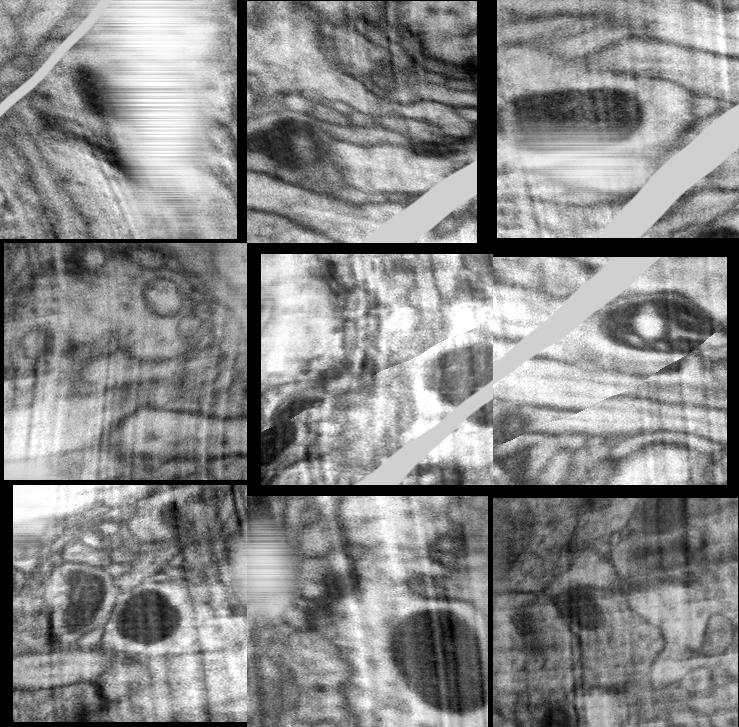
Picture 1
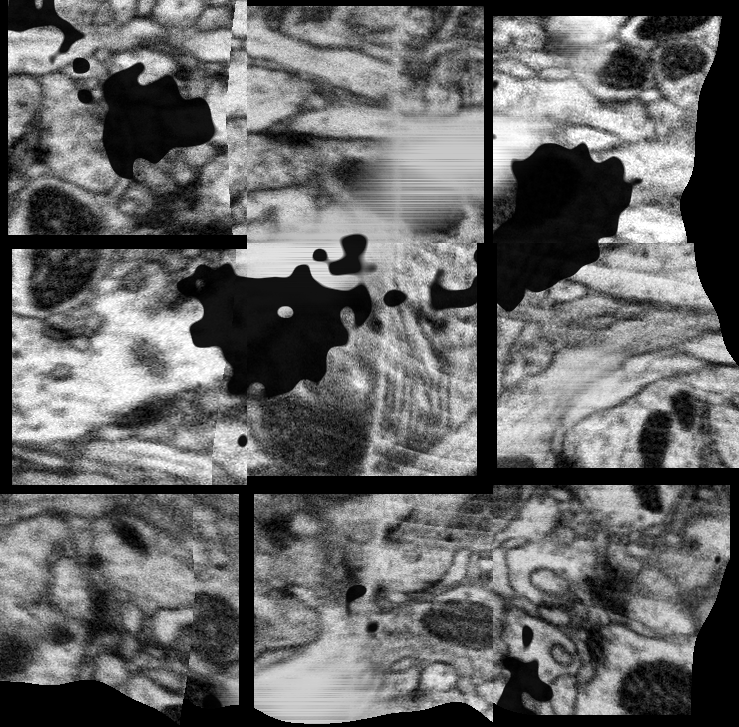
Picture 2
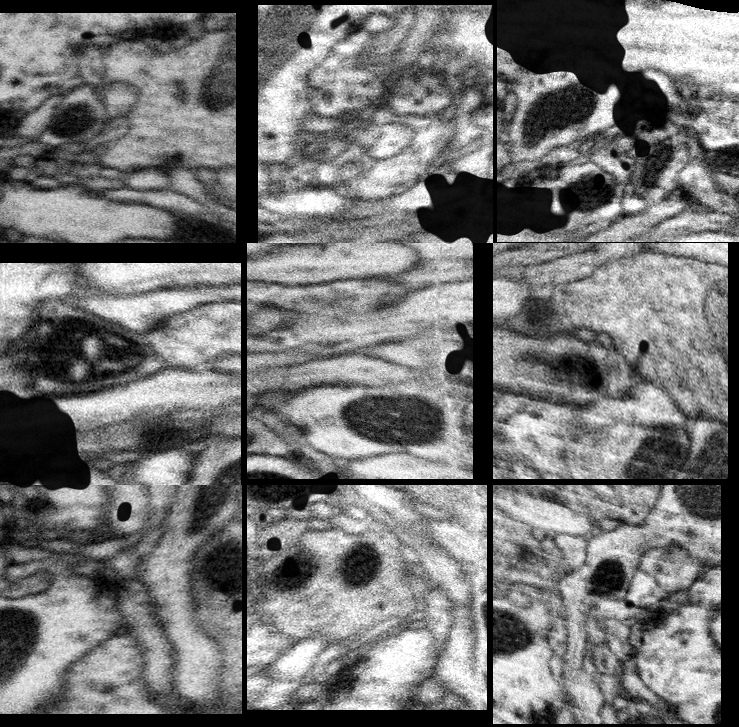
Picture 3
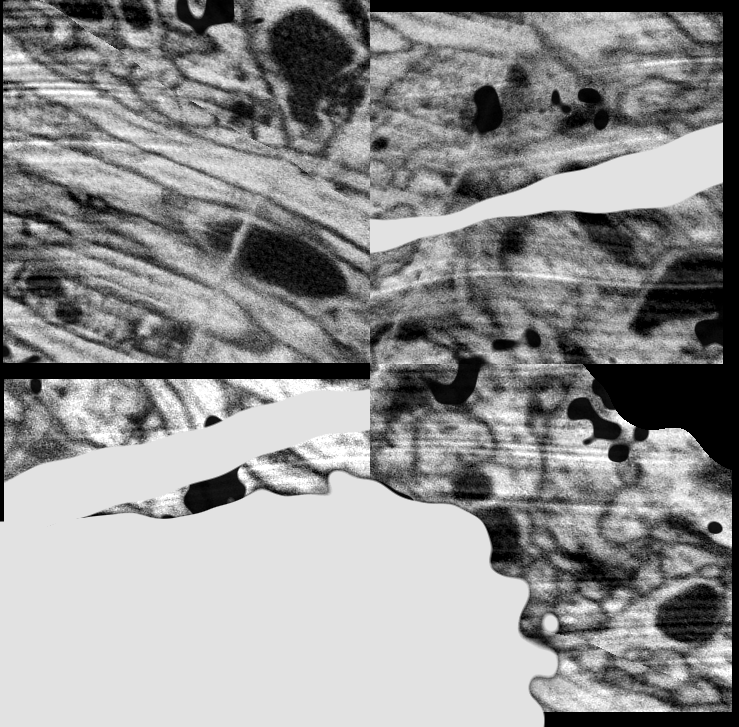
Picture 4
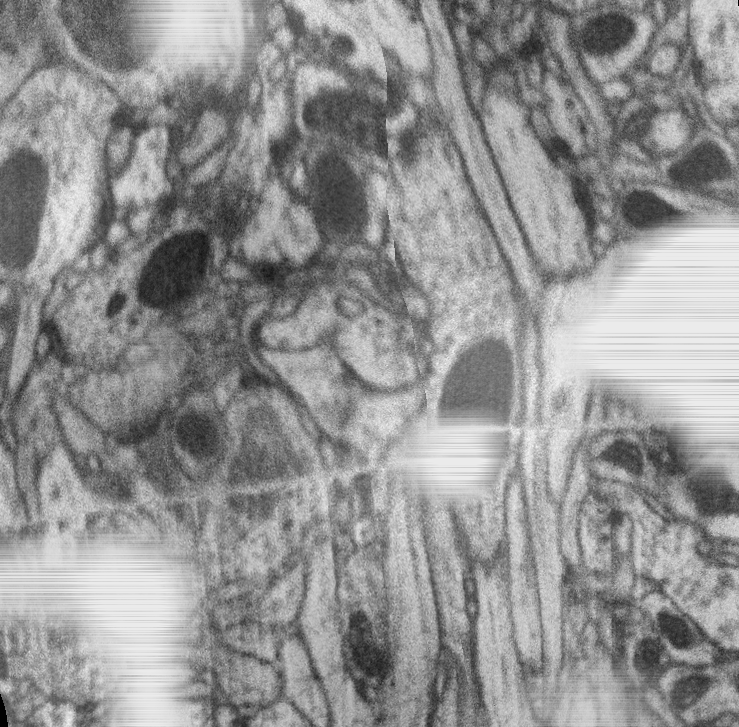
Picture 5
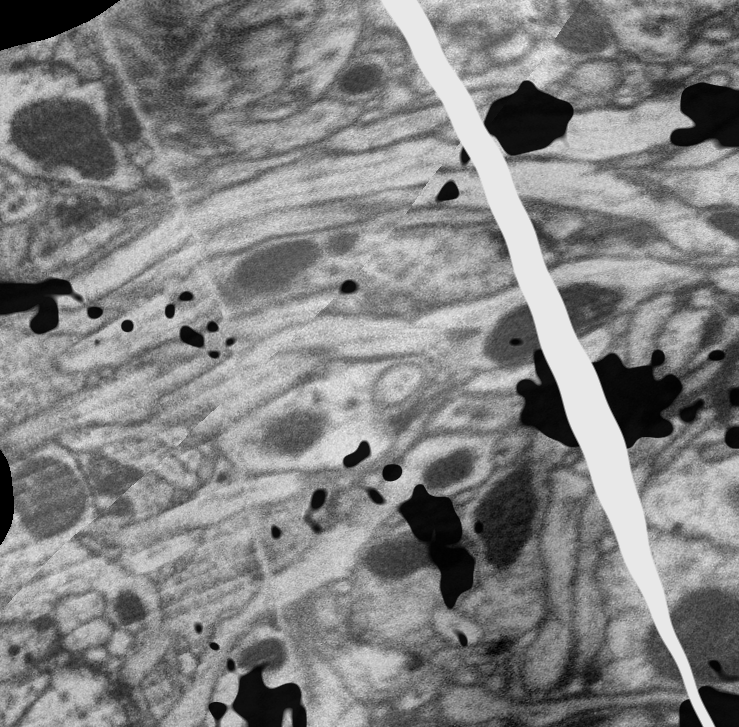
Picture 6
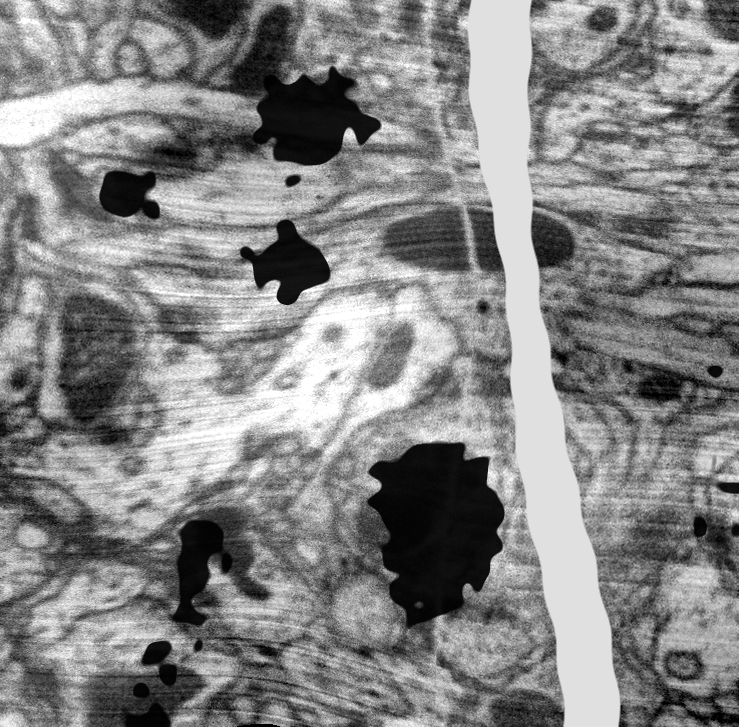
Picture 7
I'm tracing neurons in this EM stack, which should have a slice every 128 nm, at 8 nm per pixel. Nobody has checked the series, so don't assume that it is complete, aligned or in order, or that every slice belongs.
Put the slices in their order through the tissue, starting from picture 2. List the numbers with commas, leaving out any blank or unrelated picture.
2, 7, 5, 4, 6, 3, 1

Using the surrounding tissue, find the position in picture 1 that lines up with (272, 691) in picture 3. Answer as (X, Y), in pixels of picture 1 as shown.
(205, 195)

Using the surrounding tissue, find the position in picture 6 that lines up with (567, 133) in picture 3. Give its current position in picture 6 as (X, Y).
(56, 168)

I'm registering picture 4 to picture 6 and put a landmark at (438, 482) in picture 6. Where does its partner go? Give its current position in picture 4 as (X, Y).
(673, 214)

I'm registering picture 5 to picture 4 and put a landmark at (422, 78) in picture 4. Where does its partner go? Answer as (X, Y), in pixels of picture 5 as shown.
(264, 581)

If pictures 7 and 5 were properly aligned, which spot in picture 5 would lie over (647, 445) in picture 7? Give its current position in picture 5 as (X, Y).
(305, 636)

